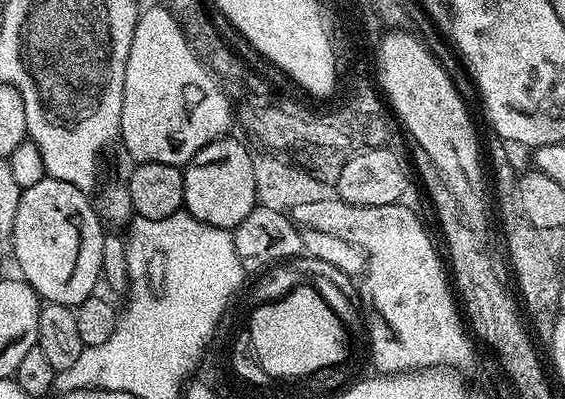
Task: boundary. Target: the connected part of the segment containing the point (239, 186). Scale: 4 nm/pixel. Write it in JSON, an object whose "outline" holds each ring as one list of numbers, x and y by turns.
{"outline":[[215,140,202,146,202,150,198,150,198,154,194,154,192,159,182,168,185,182,183,211,198,218,198,222,235,230,242,222,242,218,246,218,246,214,250,214,258,204,255,194,254,162,245,155,245,151,246,147,243,146,242,142,235,140,229,140,225,143]]}

